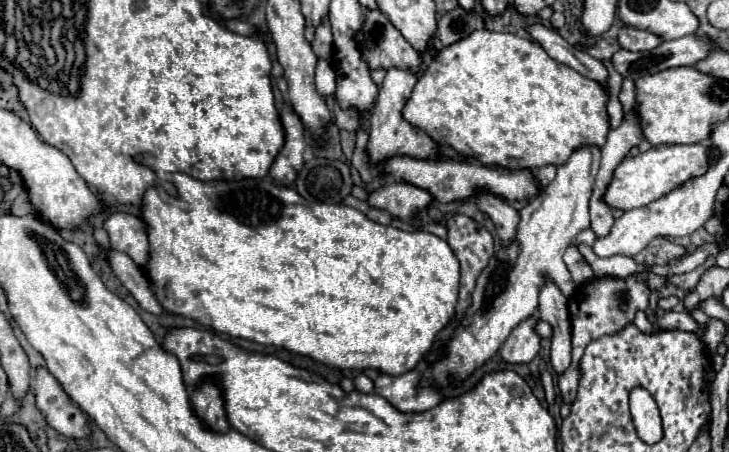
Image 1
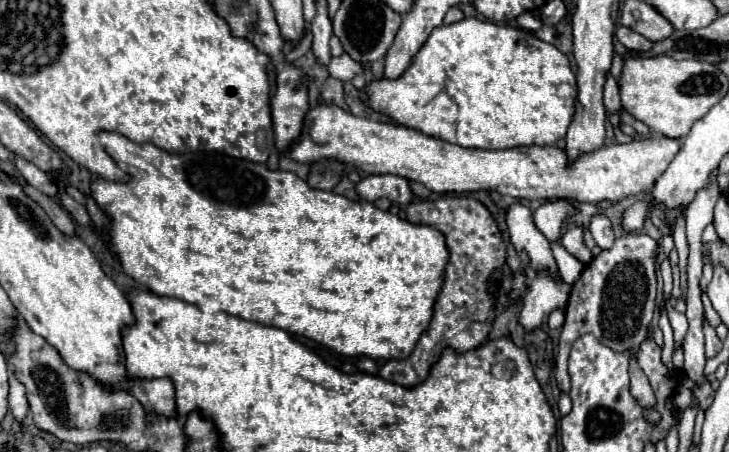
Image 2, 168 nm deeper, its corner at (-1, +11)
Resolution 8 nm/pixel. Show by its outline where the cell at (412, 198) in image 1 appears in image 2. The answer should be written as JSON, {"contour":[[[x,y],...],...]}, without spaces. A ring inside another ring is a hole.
{"contour":[[[393,174],[365,176],[355,186],[355,190],[367,202],[375,202],[377,198],[389,198],[391,202],[397,202],[397,204],[409,204],[413,198],[407,180]]]}

